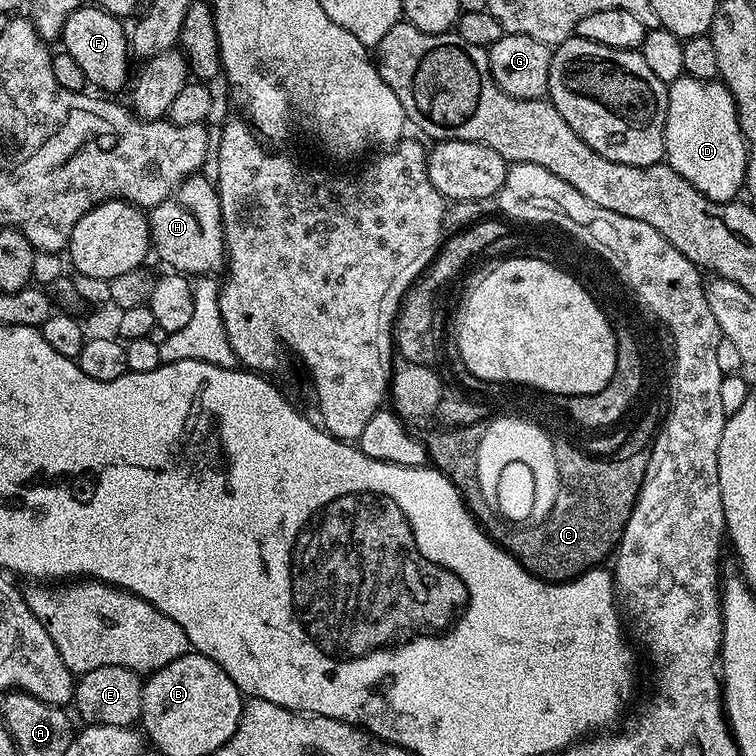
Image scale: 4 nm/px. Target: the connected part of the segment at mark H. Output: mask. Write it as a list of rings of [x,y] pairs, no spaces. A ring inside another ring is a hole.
[[[204,174],[189,176],[180,183],[174,195],[151,209],[148,227],[152,230],[152,248],[169,264],[168,268],[199,278],[223,269],[226,264],[224,218],[216,185]]]

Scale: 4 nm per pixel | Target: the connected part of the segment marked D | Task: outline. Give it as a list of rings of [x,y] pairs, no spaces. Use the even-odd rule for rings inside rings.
[[[683,75],[668,85],[668,105],[666,106],[666,134],[664,135],[664,155],[666,163],[673,168],[694,190],[706,194],[714,202],[723,204],[735,201],[741,195],[746,174],[746,142],[738,126],[734,98],[730,90],[719,79],[699,80]]]

